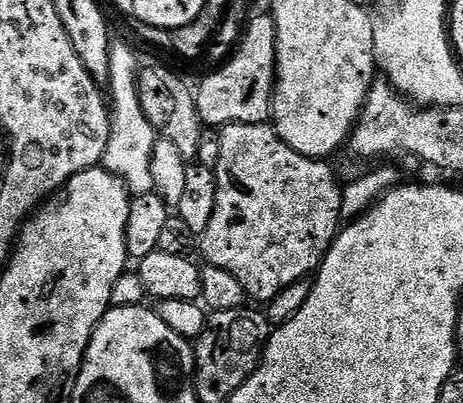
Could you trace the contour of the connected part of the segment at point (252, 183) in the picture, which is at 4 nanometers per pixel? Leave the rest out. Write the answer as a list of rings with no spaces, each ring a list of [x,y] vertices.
[[[272,124],[223,125],[220,126],[219,132],[221,134],[219,143],[223,146],[223,151],[219,154],[219,163],[215,170],[217,175],[215,215],[211,215],[211,223],[207,223],[207,231],[203,231],[199,235],[199,253],[206,257],[204,260],[208,264],[219,267],[223,271],[231,271],[231,275],[235,275],[235,279],[239,279],[239,283],[243,283],[246,294],[252,300],[254,297],[255,300],[261,301],[257,303],[267,303],[272,297],[279,295],[279,291],[291,287],[291,283],[304,281],[310,274],[321,268],[325,254],[333,246],[333,241],[337,238],[343,225],[343,220],[341,221],[341,189],[343,193],[343,185],[337,182],[337,173],[329,166],[328,160],[299,155],[299,151],[295,151],[291,147],[287,147],[287,143],[283,143],[283,139],[277,134]]]

